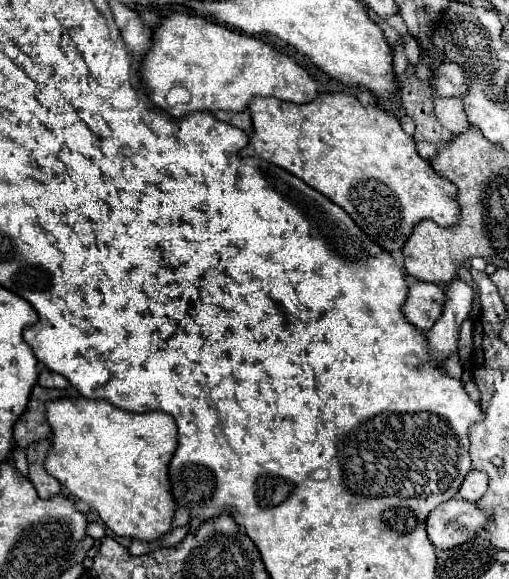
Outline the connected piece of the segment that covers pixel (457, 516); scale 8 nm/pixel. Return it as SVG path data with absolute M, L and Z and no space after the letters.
M450 499L434 513L430 513L426 521L428 539L436 549L452 549L472 541L480 529L486 529L488 515L478 503L466 499Z

